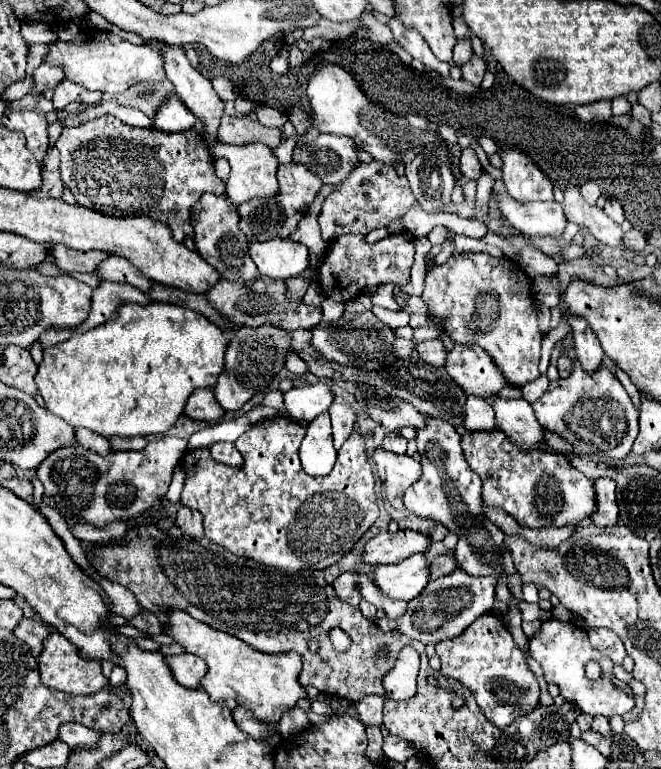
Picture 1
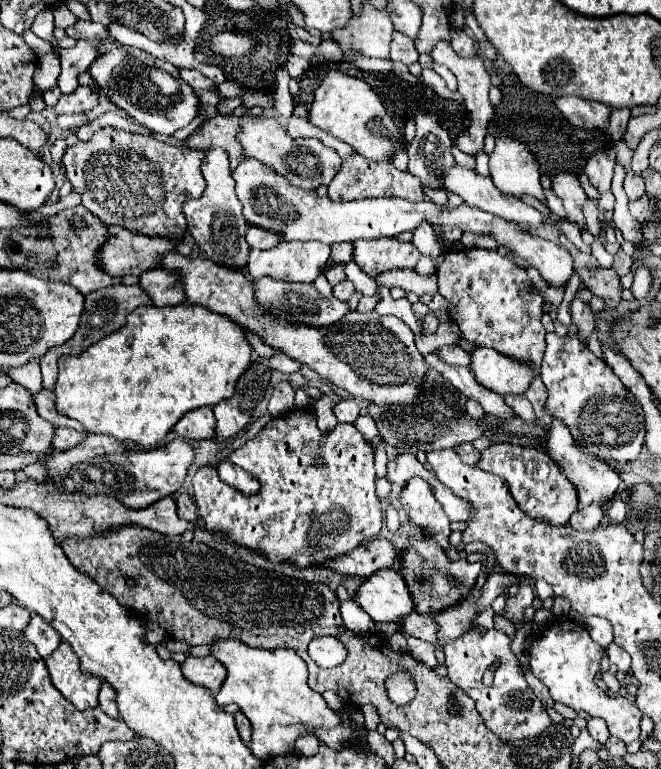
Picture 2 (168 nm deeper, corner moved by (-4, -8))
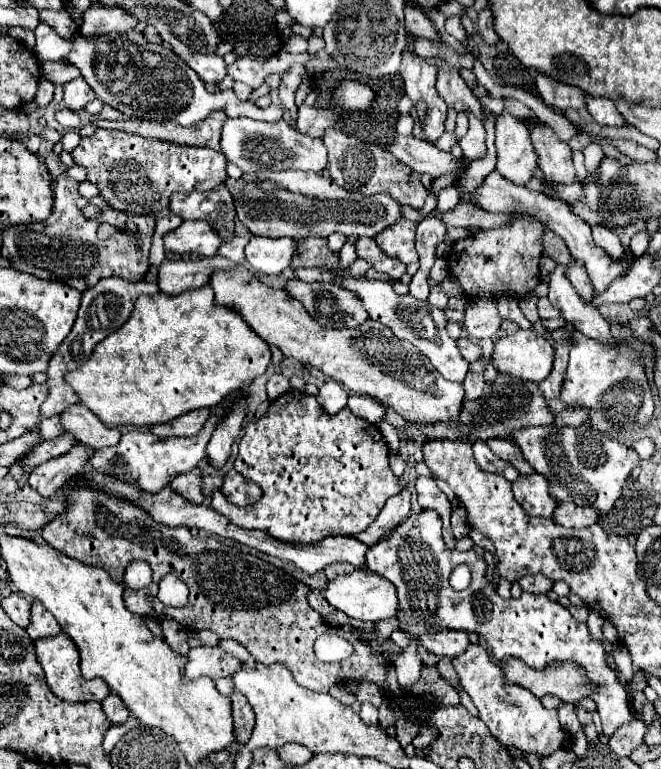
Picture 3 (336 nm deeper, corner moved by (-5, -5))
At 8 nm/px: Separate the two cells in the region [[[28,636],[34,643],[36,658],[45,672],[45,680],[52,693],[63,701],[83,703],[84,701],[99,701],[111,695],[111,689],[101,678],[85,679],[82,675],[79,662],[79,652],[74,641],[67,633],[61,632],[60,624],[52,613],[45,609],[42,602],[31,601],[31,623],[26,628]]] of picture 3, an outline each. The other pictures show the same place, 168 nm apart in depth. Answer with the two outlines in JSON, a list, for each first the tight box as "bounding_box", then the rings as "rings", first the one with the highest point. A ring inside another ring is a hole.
[{"bounding_box":[26,601,61,641],"rings":[[[31,601],[31,623],[26,628],[28,636],[32,641],[56,635],[61,632],[60,624],[52,613],[45,609],[42,602]]]},{"bounding_box":[34,632,111,703],"rings":[[[60,632],[56,635],[36,639],[34,650],[36,658],[45,672],[45,680],[52,693],[63,701],[72,703],[83,703],[84,701],[99,701],[111,695],[111,689],[101,678],[85,679],[82,675],[79,662],[79,652],[74,641],[67,633]]]}]

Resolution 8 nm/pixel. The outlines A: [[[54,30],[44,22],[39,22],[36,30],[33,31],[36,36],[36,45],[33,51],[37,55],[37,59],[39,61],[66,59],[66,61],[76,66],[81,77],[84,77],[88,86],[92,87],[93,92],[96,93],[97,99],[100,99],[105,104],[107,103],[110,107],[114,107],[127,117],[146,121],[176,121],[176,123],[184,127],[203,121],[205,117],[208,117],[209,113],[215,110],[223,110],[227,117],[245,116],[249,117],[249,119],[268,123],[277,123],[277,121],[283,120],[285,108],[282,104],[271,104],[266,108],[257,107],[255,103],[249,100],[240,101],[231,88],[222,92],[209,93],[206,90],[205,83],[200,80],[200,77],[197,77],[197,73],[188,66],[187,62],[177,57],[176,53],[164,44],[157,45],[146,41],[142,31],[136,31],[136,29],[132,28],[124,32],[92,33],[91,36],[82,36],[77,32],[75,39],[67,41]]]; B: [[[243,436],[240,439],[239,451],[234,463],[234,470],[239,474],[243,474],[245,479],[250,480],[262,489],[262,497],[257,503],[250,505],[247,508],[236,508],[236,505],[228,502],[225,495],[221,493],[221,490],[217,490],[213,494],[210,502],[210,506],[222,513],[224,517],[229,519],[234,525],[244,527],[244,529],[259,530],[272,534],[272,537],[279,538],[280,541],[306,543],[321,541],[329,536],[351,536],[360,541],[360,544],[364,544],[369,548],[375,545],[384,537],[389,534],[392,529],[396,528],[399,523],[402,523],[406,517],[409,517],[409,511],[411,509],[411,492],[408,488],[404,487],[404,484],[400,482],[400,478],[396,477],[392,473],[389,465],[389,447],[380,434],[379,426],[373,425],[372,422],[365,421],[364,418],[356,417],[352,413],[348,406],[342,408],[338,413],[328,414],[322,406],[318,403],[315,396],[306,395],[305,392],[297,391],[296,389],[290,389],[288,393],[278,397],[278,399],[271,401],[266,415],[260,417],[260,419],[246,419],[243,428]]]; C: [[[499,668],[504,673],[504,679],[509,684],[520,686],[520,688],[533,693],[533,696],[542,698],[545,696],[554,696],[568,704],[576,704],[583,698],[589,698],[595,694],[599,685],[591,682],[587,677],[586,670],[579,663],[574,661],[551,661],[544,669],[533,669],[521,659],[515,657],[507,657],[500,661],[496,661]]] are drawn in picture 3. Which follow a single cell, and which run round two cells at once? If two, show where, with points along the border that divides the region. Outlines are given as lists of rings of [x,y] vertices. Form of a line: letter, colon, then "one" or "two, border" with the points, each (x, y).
A: one
B: two, border (404, 487), (383, 505), (375, 519), (366, 528), (351, 536)
C: one

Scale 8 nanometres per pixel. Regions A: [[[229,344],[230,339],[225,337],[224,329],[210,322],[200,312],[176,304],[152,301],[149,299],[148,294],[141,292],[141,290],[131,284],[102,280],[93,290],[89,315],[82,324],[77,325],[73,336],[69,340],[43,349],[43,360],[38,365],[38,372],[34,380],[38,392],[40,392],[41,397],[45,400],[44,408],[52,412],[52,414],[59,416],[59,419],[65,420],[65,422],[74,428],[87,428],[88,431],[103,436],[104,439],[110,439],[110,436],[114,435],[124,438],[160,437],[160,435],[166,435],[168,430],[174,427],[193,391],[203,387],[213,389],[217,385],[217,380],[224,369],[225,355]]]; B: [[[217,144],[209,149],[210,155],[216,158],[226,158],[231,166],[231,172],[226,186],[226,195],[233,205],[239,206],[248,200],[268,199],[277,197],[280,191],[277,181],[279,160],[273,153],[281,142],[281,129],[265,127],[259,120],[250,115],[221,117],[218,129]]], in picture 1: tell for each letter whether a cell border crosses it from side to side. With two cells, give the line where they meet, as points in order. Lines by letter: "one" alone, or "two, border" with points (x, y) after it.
A: two, border (152, 301), (144, 305), (131, 302), (123, 304), (108, 320), (87, 331), (75, 333)
B: two, border (219, 140), (238, 145), (250, 141), (259, 141), (272, 149)

